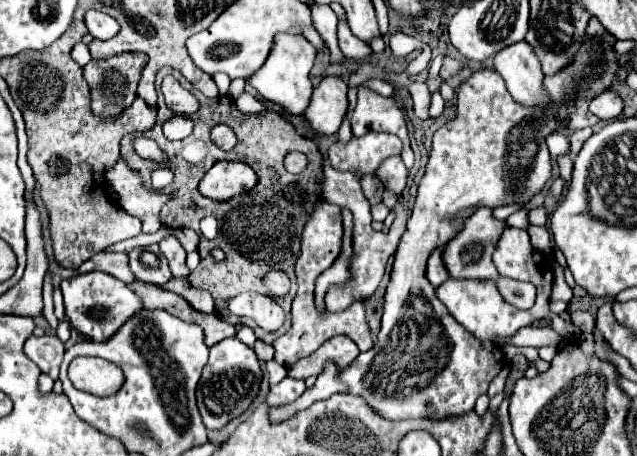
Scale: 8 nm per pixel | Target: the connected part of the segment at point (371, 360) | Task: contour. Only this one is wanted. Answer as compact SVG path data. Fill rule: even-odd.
M591 17L585 29L583 45L577 51L571 65L563 67L555 75L545 75L543 89L551 99L549 109L537 109L537 107L525 107L519 105L511 93L505 87L503 77L493 69L479 69L475 71L459 89L457 97L457 117L449 123L445 123L432 139L431 155L425 169L423 179L419 181L417 197L413 213L407 221L407 231L403 233L393 261L391 281L385 291L385 307L383 307L383 319L381 319L381 331L377 337L377 347L361 353L343 373L335 373L331 365L317 377L317 383L313 389L307 389L295 403L283 405L277 409L271 409L273 421L285 421L285 417L295 415L299 409L309 407L313 401L331 397L335 393L351 393L365 399L365 403L379 413L385 419L447 419L455 415L463 415L475 407L475 399L479 393L485 393L491 379L501 371L505 357L499 347L489 349L483 341L479 341L475 335L467 333L463 325L459 325L449 313L447 307L437 299L435 287L425 277L427 259L433 249L439 245L447 245L463 227L463 221L473 215L479 207L501 207L517 201L531 201L533 195L537 195L545 183L551 177L551 157L547 149L547 135L549 133L563 133L565 137L571 137L577 129L593 127L599 119L589 113L589 103L599 93L611 89L617 71L619 61L613 51L615 37L597 21L597 17ZM415 299L423 299L427 303L427 315L421 315L415 309Z

